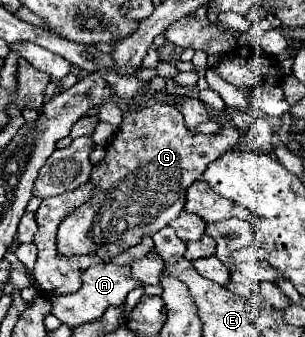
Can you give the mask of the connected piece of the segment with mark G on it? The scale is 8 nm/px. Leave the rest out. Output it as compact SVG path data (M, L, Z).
M166 102L124 112L120 130L106 148L106 160L92 170L90 180L96 184L92 200L76 208L58 228L58 254L96 254L112 260L138 244L144 234L168 226L184 210L186 190L202 178L210 162L234 148L240 138L242 134L234 126L212 136L190 136L182 114Z

